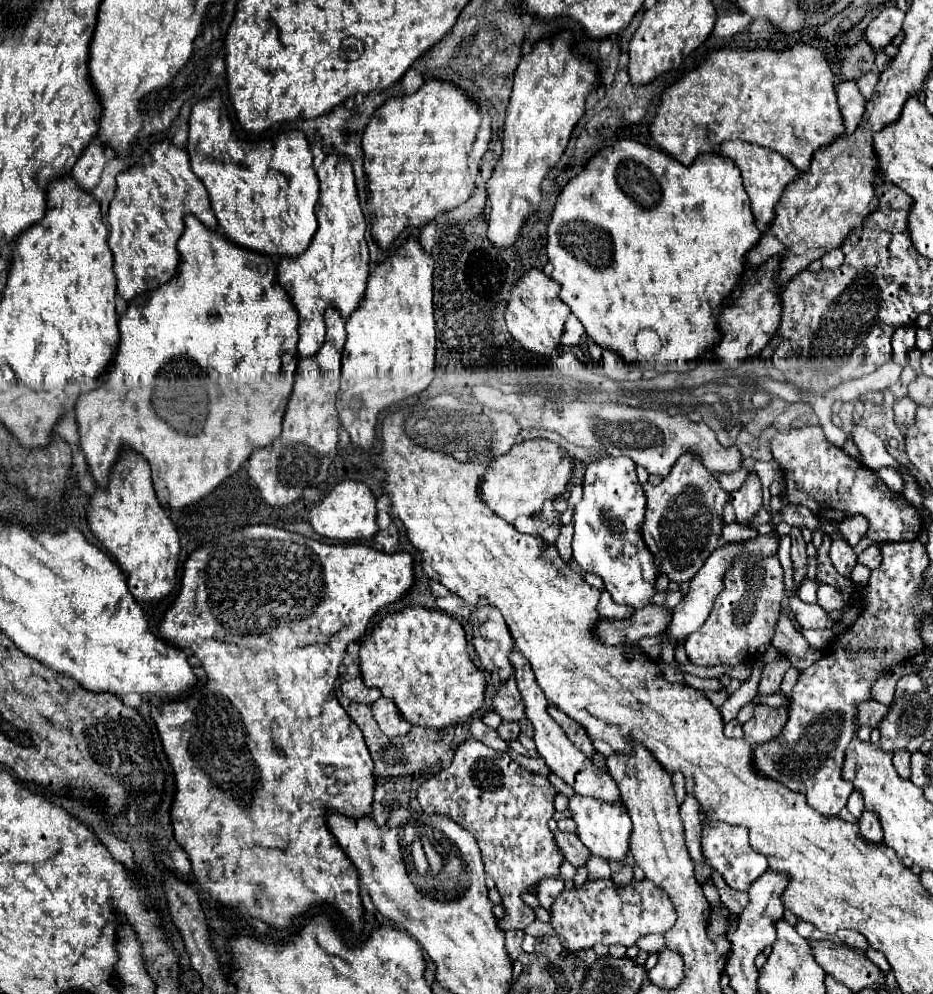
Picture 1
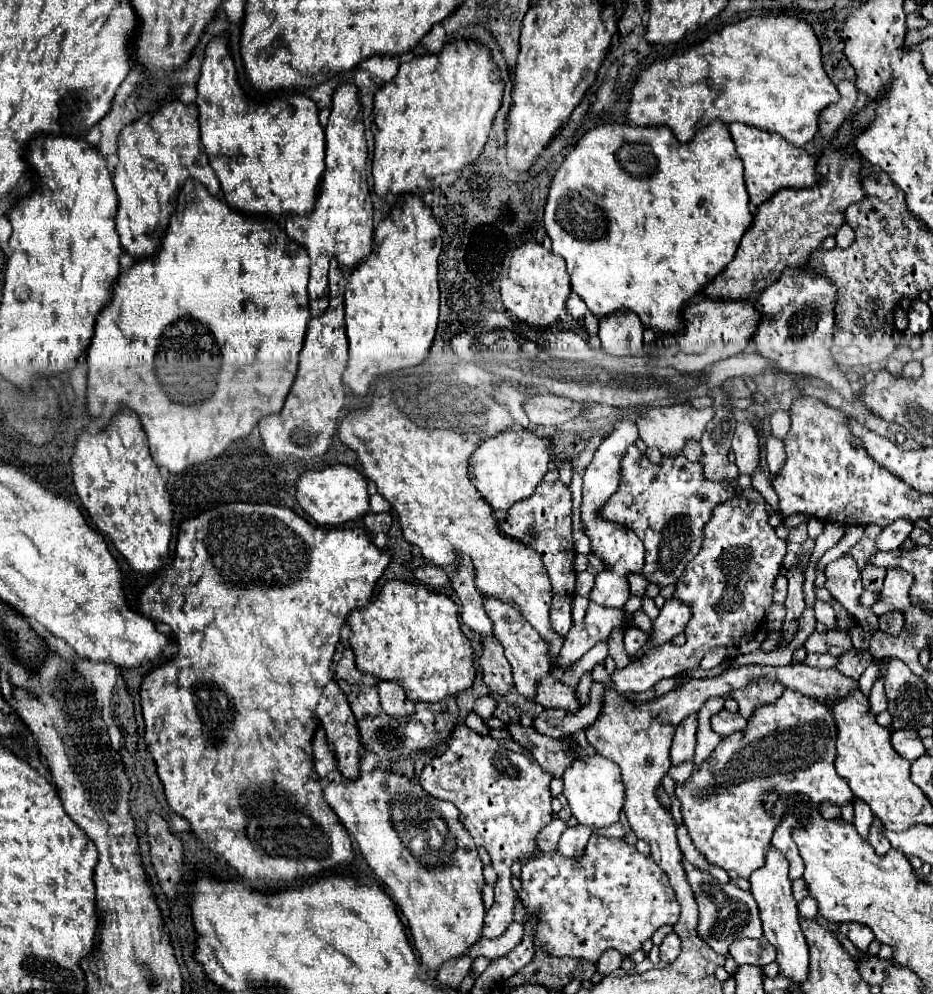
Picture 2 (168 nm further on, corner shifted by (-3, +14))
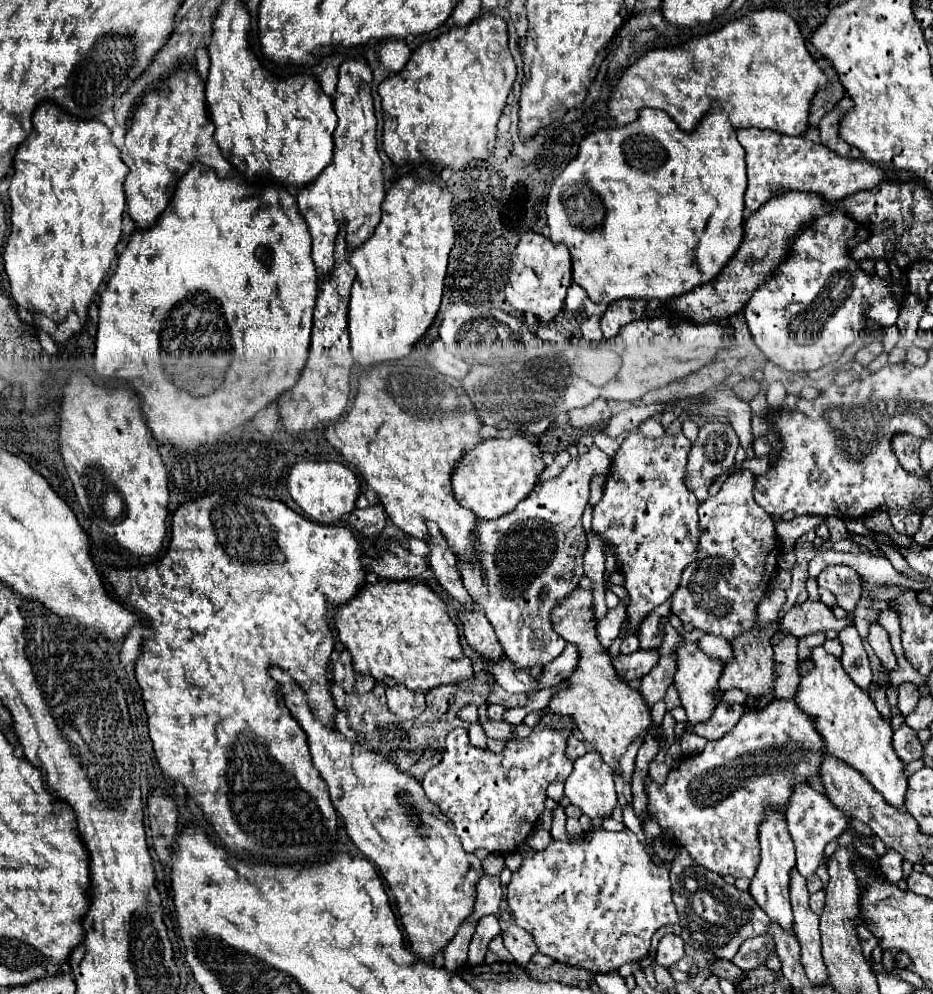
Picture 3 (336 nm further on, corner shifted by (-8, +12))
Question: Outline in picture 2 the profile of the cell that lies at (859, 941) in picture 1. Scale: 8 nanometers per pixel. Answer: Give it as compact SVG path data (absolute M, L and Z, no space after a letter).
M840 923L838 929L860 949L866 951L868 945L874 941L874 933L870 927L862 925L862 923Z

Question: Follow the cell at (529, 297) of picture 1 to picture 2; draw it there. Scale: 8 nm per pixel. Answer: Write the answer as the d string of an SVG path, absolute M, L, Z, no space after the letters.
M528 241L514 249L510 259L508 277L500 281L500 295L504 307L516 315L520 321L536 327L548 327L550 323L558 321L560 313L566 307L570 295L570 277L564 265L564 259L554 255L550 249L536 241Z

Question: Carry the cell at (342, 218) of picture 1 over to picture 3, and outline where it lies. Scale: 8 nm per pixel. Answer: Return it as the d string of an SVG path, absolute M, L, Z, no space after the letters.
M349 59L339 67L339 83L333 99L335 113L339 117L337 129L333 133L333 161L313 187L305 187L297 195L297 207L305 219L309 233L313 237L313 261L319 277L327 277L333 271L333 243L339 233L339 227L345 225L347 247L353 251L361 247L365 239L373 235L381 219L381 203L385 197L381 159L377 153L377 119L373 113L371 97L371 69L361 59Z

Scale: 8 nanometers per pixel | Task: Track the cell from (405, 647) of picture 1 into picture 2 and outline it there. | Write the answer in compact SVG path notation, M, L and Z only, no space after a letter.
M388 581L380 589L376 601L370 601L362 611L352 611L346 623L352 631L348 641L354 651L356 667L362 673L372 673L380 681L396 681L414 701L436 703L446 695L456 695L470 689L474 683L476 667L470 641L460 631L458 609L454 601L442 593L436 593L424 585Z

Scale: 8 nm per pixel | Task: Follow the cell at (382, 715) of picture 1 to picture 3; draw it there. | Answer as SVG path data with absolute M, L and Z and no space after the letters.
M405 685L387 687L387 705L399 719L415 719L425 709L425 695L409 691Z

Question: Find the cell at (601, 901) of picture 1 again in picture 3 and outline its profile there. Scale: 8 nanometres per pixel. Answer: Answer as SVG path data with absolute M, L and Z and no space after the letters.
M597 829L589 841L553 841L545 851L523 859L507 885L507 901L515 923L533 935L539 953L591 973L617 971L623 963L645 959L653 933L663 925L679 923L671 899L669 871L651 861L637 835L629 829L619 833Z

